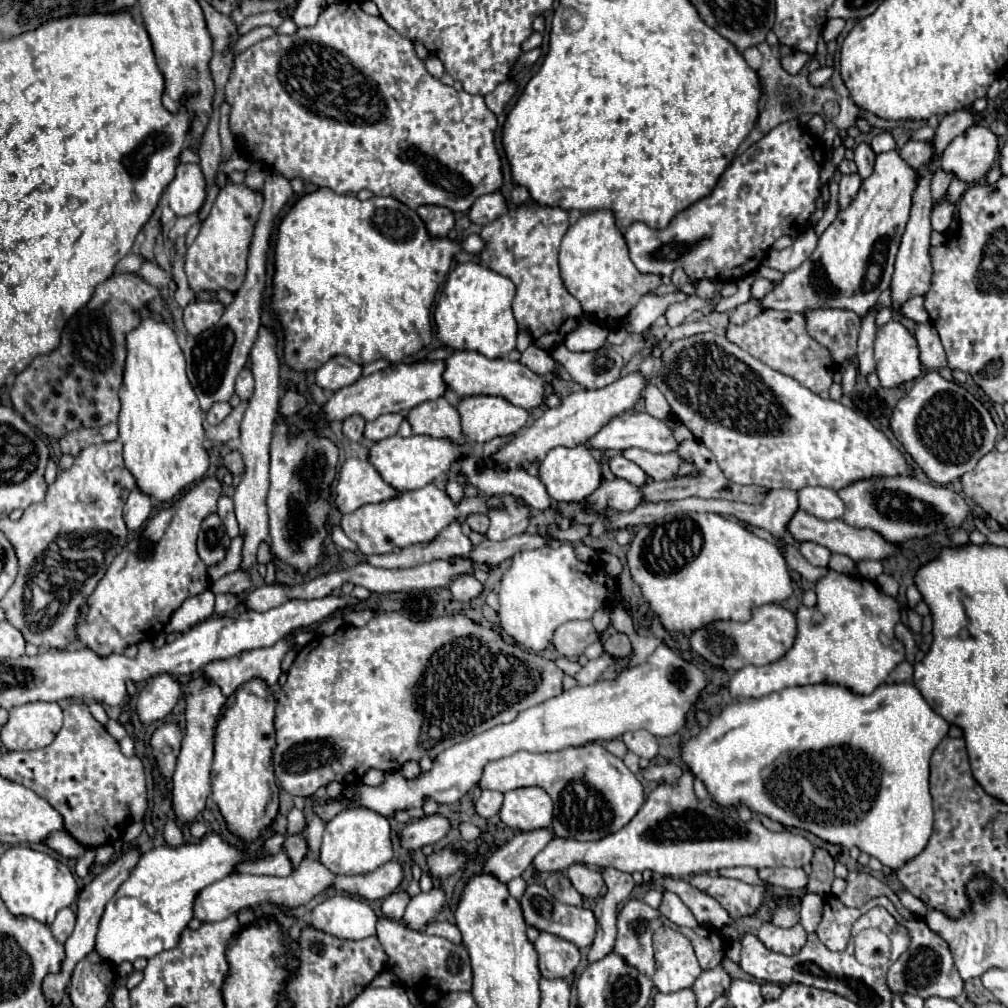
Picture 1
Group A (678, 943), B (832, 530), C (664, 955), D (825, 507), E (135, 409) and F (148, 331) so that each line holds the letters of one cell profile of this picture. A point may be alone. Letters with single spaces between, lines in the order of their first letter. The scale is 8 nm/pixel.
A C
B
D
E F

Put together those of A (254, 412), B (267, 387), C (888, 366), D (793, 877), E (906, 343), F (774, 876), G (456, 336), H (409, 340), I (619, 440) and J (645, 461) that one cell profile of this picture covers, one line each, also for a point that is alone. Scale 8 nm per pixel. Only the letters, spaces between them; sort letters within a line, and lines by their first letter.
A B
C E
D F
G
H
I
J

